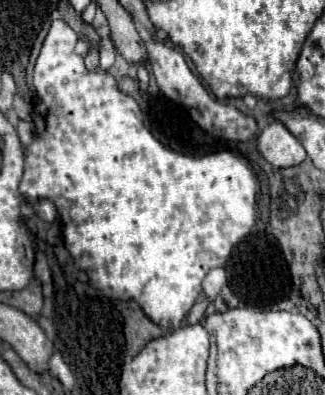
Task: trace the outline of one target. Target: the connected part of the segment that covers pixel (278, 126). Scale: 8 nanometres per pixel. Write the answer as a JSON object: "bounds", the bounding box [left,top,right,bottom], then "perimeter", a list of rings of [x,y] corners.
{"bounds":[257,120,307,168],"perimeter":[[[279,120],[263,128],[257,138],[257,148],[263,158],[277,168],[297,166],[307,158],[303,144]]]}

